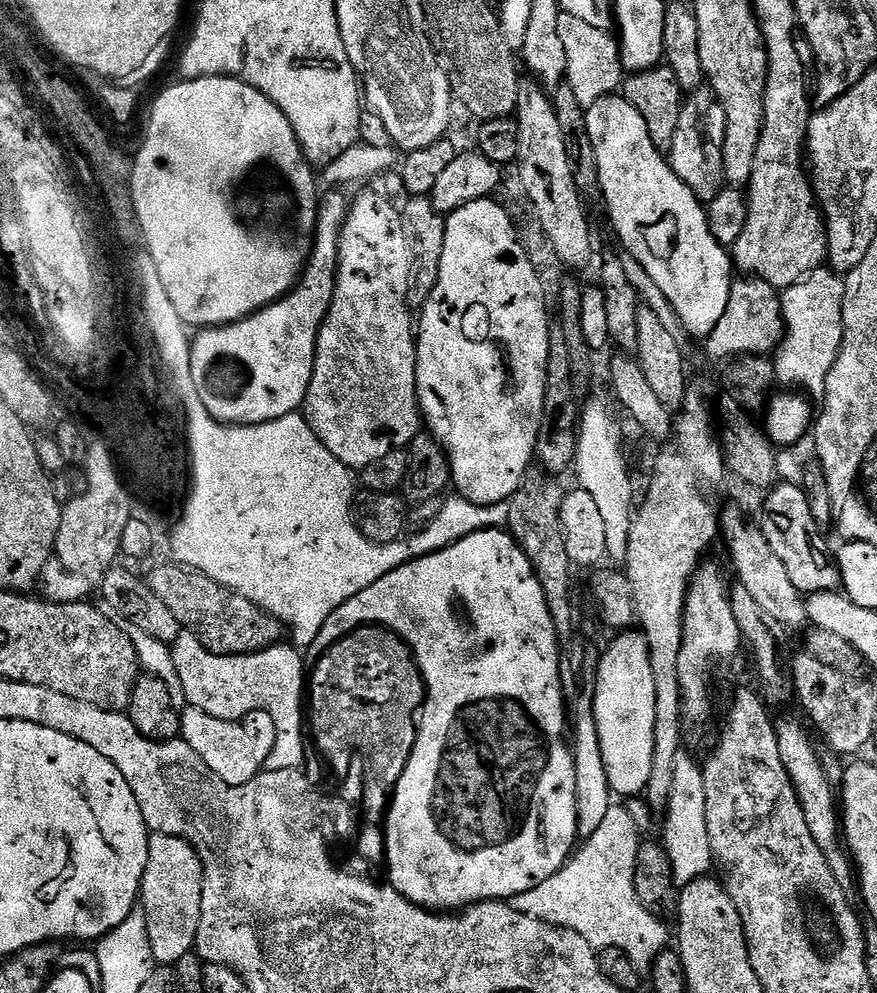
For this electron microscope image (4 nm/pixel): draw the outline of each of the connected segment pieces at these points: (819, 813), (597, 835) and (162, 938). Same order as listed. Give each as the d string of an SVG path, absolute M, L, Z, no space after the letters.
M796 720L775 721L778 734L778 751L782 753L782 766L786 766L786 774L790 774L790 782L798 794L798 802L802 806L802 814L806 814L806 826L810 826L810 834L814 842L818 842L818 850L830 862L830 870L834 870L834 878L838 878L838 886L849 894L858 888L854 879L854 866L846 851L845 841L842 839L842 812L838 807L838 792L834 789L834 782L828 777L825 761L820 761L808 732Z
M613 806L606 810L606 819L598 825L598 830L586 838L588 845L577 847L568 863L546 878L546 882L515 896L514 907L555 928L573 928L597 950L622 950L639 972L651 973L660 952L667 949L670 942L664 925L667 923L650 914L636 897L634 874L641 843L642 835L635 818L626 809Z
M154 832L148 837L146 870L140 883L139 907L150 934L152 959L160 966L174 966L195 949L202 908L204 863L192 845L179 834Z

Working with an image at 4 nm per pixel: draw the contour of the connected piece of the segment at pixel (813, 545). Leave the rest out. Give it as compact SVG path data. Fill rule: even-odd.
M777 483L767 493L764 500L764 524L762 531L766 542L770 542L770 550L778 554L778 558L790 573L790 582L802 594L813 592L834 592L841 587L840 566L836 557L823 540L822 529L814 522L814 514L810 514L810 502L803 487L799 483Z

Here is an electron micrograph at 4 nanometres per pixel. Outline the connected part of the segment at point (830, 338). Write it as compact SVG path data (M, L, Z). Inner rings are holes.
M825 266L814 270L805 280L800 280L794 286L783 289L780 297L780 306L784 310L786 335L775 353L774 360L781 369L792 368L793 378L816 402L824 399L828 375L842 346L844 281L843 275Z

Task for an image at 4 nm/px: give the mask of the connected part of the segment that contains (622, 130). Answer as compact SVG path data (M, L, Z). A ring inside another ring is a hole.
M613 94L604 96L598 102L594 102L594 106L587 108L588 117L586 118L586 130L590 134L590 142L594 146L594 158L598 166L598 178L600 179L600 192L604 196L604 204L608 207L608 216L612 219L612 224L616 227L616 232L620 235L620 240L624 243L623 251L633 256L642 264L643 270L652 277L655 285L666 296L670 306L674 308L674 313L678 316L685 333L689 337L700 336L706 338L714 330L714 326L718 326L722 314L726 314L726 302L730 302L730 290L734 283L734 261L730 255L729 249L724 247L715 240L714 234L711 233L708 225L708 214L705 205L700 202L698 197L691 192L690 187L682 182L682 178L678 178L678 174L674 174L671 164L668 163L665 153L661 149L654 146L654 142L650 142L650 130L646 130L646 122L642 119L642 114L638 114L638 110L634 110L634 106L630 106L630 102L624 99L623 95Z

